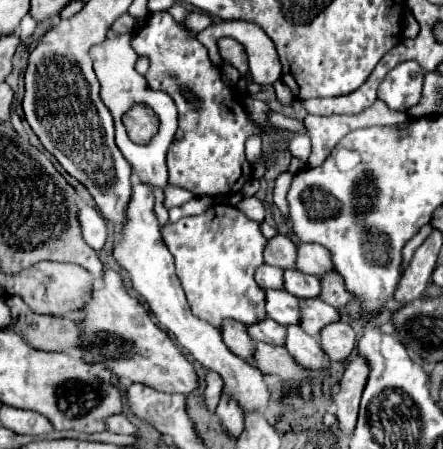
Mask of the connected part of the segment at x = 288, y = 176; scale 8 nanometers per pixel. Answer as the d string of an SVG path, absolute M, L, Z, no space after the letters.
M284 172L278 179L276 179L276 187L273 191L273 201L278 205L278 209L282 211L284 219L288 221L288 203L286 203L286 195L288 195L288 189L290 189L290 183L294 179L294 173Z

